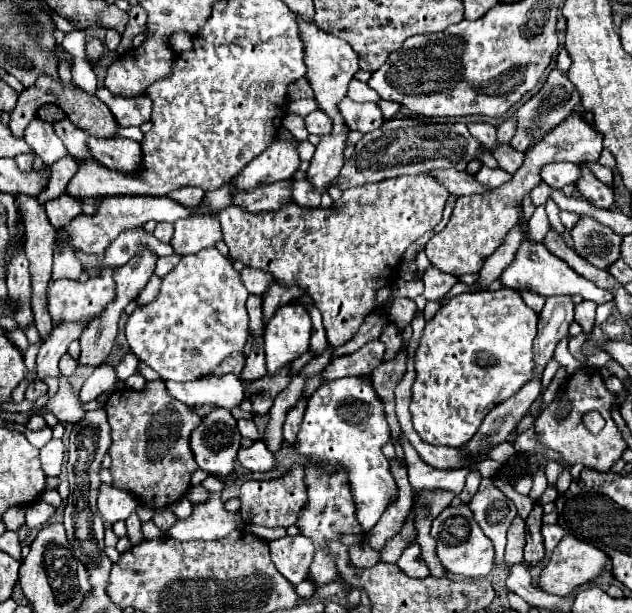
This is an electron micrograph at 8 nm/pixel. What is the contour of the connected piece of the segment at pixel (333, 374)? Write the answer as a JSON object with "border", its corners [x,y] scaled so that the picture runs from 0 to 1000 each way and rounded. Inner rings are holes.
{"border":[[[585,555],[570,571],[528,584],[509,604],[513,623],[516,620],[532,620],[532,617],[541,617],[541,613],[585,610],[604,591],[604,581],[608,581],[608,561],[601,555]]]}

